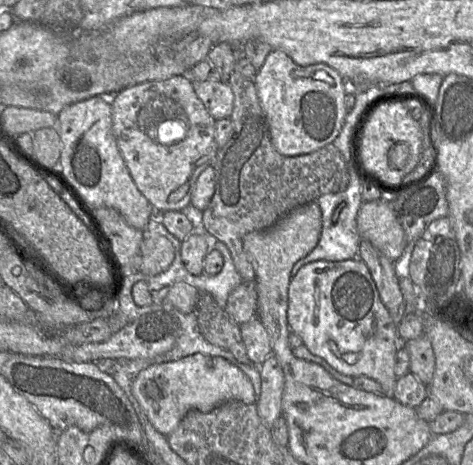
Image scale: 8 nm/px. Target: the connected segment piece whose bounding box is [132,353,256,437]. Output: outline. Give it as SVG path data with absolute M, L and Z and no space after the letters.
M201 353L141 370L133 380L132 393L150 423L167 437L191 410L210 412L228 401L256 401L253 385L244 372L223 357Z

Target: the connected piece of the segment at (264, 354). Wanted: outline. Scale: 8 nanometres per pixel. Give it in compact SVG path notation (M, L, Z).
M258 317L241 324L240 331L253 364L262 364L270 354L273 354L269 334Z

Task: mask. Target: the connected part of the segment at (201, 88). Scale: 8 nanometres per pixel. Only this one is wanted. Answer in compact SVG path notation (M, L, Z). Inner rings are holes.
M193 81L193 88L208 113L215 119L230 118L234 106L234 94L222 81Z

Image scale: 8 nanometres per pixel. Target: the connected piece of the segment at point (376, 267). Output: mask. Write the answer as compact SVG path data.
M360 240L358 258L367 266L383 305L398 327L407 313L407 306L399 288L394 263L367 240Z

